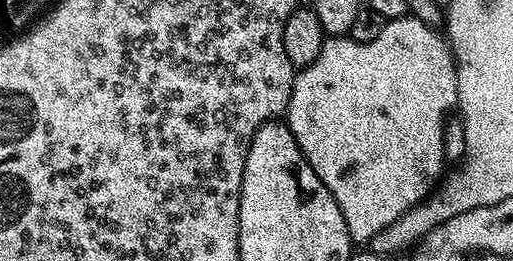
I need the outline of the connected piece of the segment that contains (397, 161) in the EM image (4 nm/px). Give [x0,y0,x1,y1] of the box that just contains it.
[285,16,458,244]

